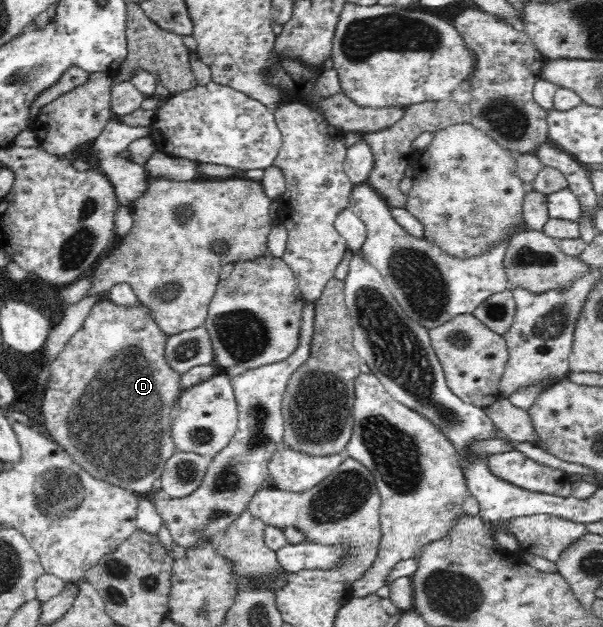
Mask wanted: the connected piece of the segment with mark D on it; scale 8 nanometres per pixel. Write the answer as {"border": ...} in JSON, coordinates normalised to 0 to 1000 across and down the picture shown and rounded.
{"border":[[[177,472],[171,474],[83,579],[83,603],[65,640],[73,662],[70,686],[80,697],[156,762],[201,775],[231,791],[260,778],[275,737],[289,726],[285,663],[300,632],[295,612],[300,600],[282,589],[272,571],[279,537],[255,515],[245,490],[235,483],[201,490]]]}

